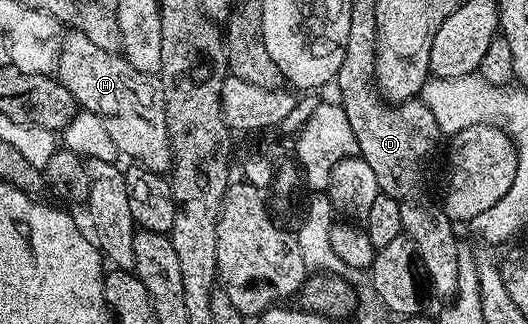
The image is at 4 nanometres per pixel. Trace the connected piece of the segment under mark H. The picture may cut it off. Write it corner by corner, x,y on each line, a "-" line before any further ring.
71,30
63,38
57,79
82,111
103,119
116,153
132,156
132,161
141,162
150,172
163,174
170,169
171,139
165,126
163,87
152,73
137,70
119,52
101,50
85,34

